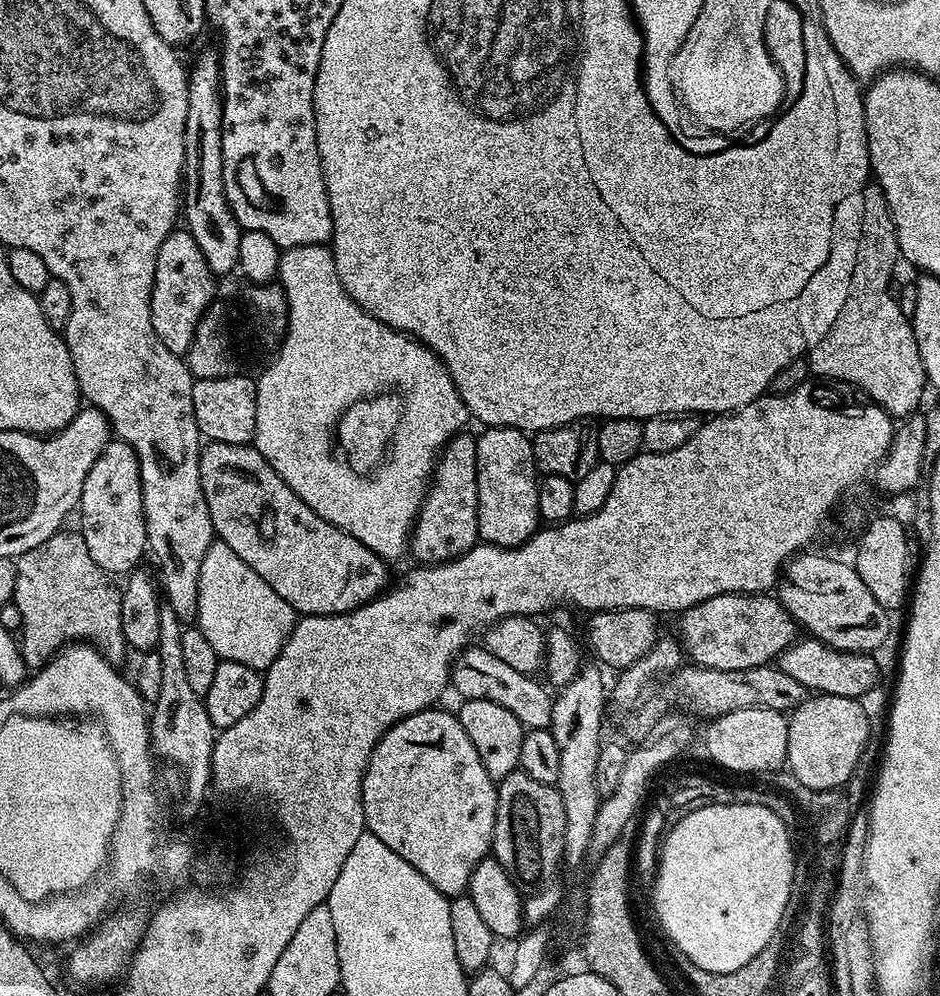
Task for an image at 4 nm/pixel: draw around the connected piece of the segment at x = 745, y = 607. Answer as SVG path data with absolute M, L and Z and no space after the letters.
M718 594L714 598L706 598L706 602L696 604L685 612L679 613L680 633L678 639L683 648L683 655L693 665L710 670L750 670L754 666L772 664L784 651L798 639L798 624L772 594Z

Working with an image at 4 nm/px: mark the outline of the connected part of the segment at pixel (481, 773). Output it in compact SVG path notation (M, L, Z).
M433 706L423 712L398 721L393 728L384 731L384 737L374 746L372 757L364 771L362 790L362 810L367 831L372 832L398 858L410 862L422 878L426 878L443 896L461 895L467 889L474 874L474 866L489 855L492 835L496 825L497 785L486 774L474 742L466 738L459 715L439 712Z

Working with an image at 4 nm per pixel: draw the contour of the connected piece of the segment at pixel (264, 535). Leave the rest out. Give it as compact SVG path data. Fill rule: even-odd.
M208 442L200 449L200 470L202 493L209 506L210 522L218 537L219 543L230 546L258 578L265 580L300 616L337 616L343 612L353 612L376 599L381 592L389 587L389 565L358 538L338 530L330 522L326 522L262 458L260 451L251 443L227 444L226 442Z

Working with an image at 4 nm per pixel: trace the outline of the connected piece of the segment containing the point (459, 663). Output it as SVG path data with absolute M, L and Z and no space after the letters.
M469 646L453 660L450 684L453 689L456 687L457 694L464 700L489 700L510 710L510 714L514 714L525 729L552 727L553 693L529 673L506 666L506 662L490 654L483 646Z

